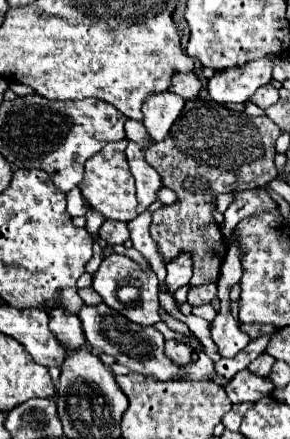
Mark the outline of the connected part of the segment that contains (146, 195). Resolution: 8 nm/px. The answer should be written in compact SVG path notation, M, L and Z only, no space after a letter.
M128 143L126 149L128 155L128 163L130 163L130 171L136 179L136 189L138 189L138 213L144 213L158 197L156 193L164 187L162 185L162 177L146 163L144 159L144 151L136 145L136 143Z

